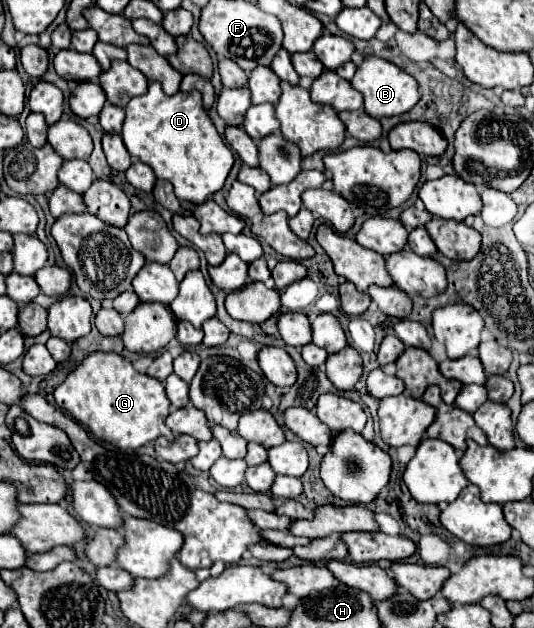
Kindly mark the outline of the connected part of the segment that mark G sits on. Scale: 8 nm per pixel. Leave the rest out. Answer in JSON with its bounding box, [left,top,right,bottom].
[53,352,175,450]

